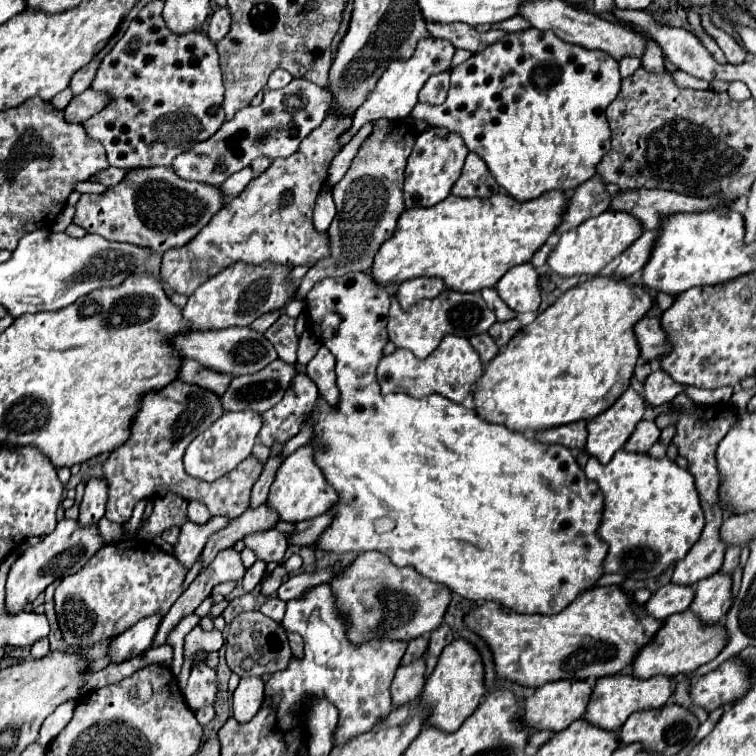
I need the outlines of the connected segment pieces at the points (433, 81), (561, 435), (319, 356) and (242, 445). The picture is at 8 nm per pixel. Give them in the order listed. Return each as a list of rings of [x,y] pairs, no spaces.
[[[445,70],[427,80],[427,84],[419,92],[419,102],[443,104],[447,98],[447,90],[449,90],[449,72]]]
[[[579,420],[575,424],[567,424],[567,426],[559,426],[559,428],[551,428],[551,432],[539,432],[539,436],[535,436],[539,442],[547,442],[547,444],[561,444],[567,446],[571,450],[581,450],[585,446],[587,440],[587,422]]]
[[[321,346],[319,352],[311,358],[311,362],[305,366],[305,372],[317,384],[319,394],[329,404],[337,404],[339,390],[335,386],[335,356],[325,346]]]
[[[225,412],[187,446],[183,456],[185,470],[189,472],[189,476],[205,482],[221,478],[251,454],[259,430],[261,430],[261,416],[257,412]]]

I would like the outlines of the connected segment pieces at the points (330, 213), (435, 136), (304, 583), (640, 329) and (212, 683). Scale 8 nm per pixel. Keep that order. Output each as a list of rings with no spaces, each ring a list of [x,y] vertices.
[[[322,189],[313,211],[313,224],[318,232],[327,231],[337,211],[329,189]]]
[[[427,128],[417,138],[417,142],[413,146],[413,152],[407,160],[405,184],[403,184],[405,208],[435,206],[437,202],[445,200],[451,192],[451,186],[461,176],[461,168],[463,168],[463,162],[465,162],[467,154],[469,154],[469,150],[463,144],[459,134],[449,132],[447,128]]]
[[[319,570],[319,572],[313,572],[313,574],[295,574],[291,576],[287,582],[281,584],[281,590],[279,590],[279,598],[281,600],[293,600],[293,598],[299,598],[305,590],[321,584],[321,582],[331,582],[333,574],[331,570]]]
[[[641,318],[635,324],[635,336],[641,348],[641,358],[643,360],[657,360],[659,356],[667,354],[667,344],[665,344],[665,332],[661,332],[659,318]]]
[[[197,664],[191,668],[189,682],[183,690],[187,706],[197,712],[205,706],[211,706],[217,702],[219,694],[219,682],[217,682],[217,672],[211,670],[207,664]]]

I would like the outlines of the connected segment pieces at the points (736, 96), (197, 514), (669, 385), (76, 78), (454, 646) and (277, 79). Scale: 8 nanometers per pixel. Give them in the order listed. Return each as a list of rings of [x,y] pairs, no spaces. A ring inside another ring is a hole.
[[[735,81],[729,84],[728,94],[733,100],[743,101],[751,97],[751,93],[745,83]]]
[[[189,502],[189,520],[197,522],[197,524],[203,524],[209,518],[211,518],[211,514],[207,512],[205,504],[201,504],[201,502]]]
[[[655,370],[641,382],[641,396],[647,400],[649,406],[661,406],[671,402],[681,392],[681,384],[671,380],[667,372]]]
[[[93,60],[89,66],[85,66],[83,70],[77,70],[77,72],[71,76],[69,88],[71,88],[73,94],[81,94],[81,92],[85,92],[85,90],[91,86],[91,80],[93,80],[95,68],[97,68],[97,62]]]
[[[453,640],[441,654],[435,672],[425,680],[419,700],[427,706],[427,726],[435,726],[441,732],[455,732],[481,704],[485,694],[483,686],[483,662],[477,650],[465,640]]]
[[[275,70],[271,76],[269,76],[269,88],[271,90],[279,90],[279,88],[285,88],[289,82],[291,82],[291,74],[287,70]]]

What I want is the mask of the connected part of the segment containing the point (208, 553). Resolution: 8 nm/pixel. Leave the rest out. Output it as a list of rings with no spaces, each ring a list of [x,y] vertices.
[[[265,504],[255,508],[255,510],[247,510],[243,512],[239,518],[231,520],[231,524],[227,528],[223,528],[223,532],[217,532],[215,536],[211,536],[211,540],[207,542],[207,546],[201,552],[201,570],[213,562],[213,558],[225,550],[231,548],[237,540],[241,540],[247,534],[259,532],[259,530],[269,530],[275,526],[275,522],[279,520],[279,516],[275,516],[275,512],[271,512]]]

